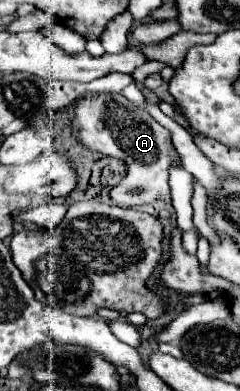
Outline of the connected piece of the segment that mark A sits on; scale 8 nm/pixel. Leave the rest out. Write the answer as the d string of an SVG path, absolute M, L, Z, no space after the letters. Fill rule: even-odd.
M87 94L85 98L73 102L71 132L83 148L117 158L125 164L125 178L111 190L111 200L117 206L129 208L153 202L171 204L169 168L181 166L181 158L171 142L171 132L151 118L145 108L133 104L123 94ZM131 188L143 188L143 192L133 196L129 194Z

